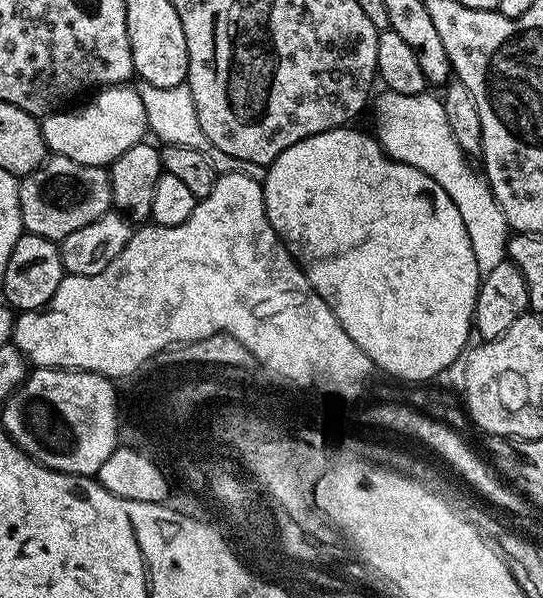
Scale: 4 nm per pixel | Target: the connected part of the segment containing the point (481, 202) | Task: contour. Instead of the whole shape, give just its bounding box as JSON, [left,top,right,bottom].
[373,89,513,275]

